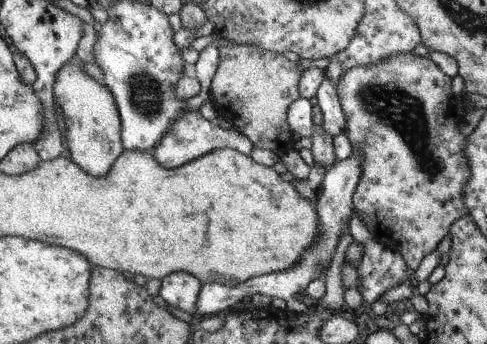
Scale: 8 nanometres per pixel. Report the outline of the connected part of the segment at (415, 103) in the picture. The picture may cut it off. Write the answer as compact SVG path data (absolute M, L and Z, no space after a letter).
M412 52L395 53L375 64L358 66L346 69L337 81L337 94L346 118L346 134L351 140L351 146L354 152L364 154L361 161L361 174L358 185L353 193L353 207L361 216L363 224L373 232L373 236L382 241L386 246L396 250L406 262L412 273L419 265L422 259L429 253L436 251L438 244L446 235L450 233L451 225L456 220L468 216L470 210L463 202L463 189L466 188L469 169L467 168L464 146L467 144L467 137L463 137L458 130L462 123L466 110L463 108L461 97L452 92L452 78L444 73L435 61L429 57L422 57Z

